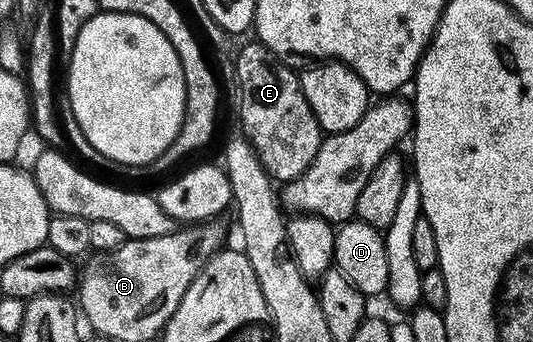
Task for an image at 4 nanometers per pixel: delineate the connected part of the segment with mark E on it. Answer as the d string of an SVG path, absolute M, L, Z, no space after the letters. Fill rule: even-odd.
M257 41L244 44L234 59L234 75L238 78L238 119L242 122L241 134L250 142L271 179L282 185L300 177L304 169L312 165L324 138L323 129L316 121L316 113L312 113L308 97L304 97L299 72L294 72L290 67L293 66L289 62L279 59L263 43Z

